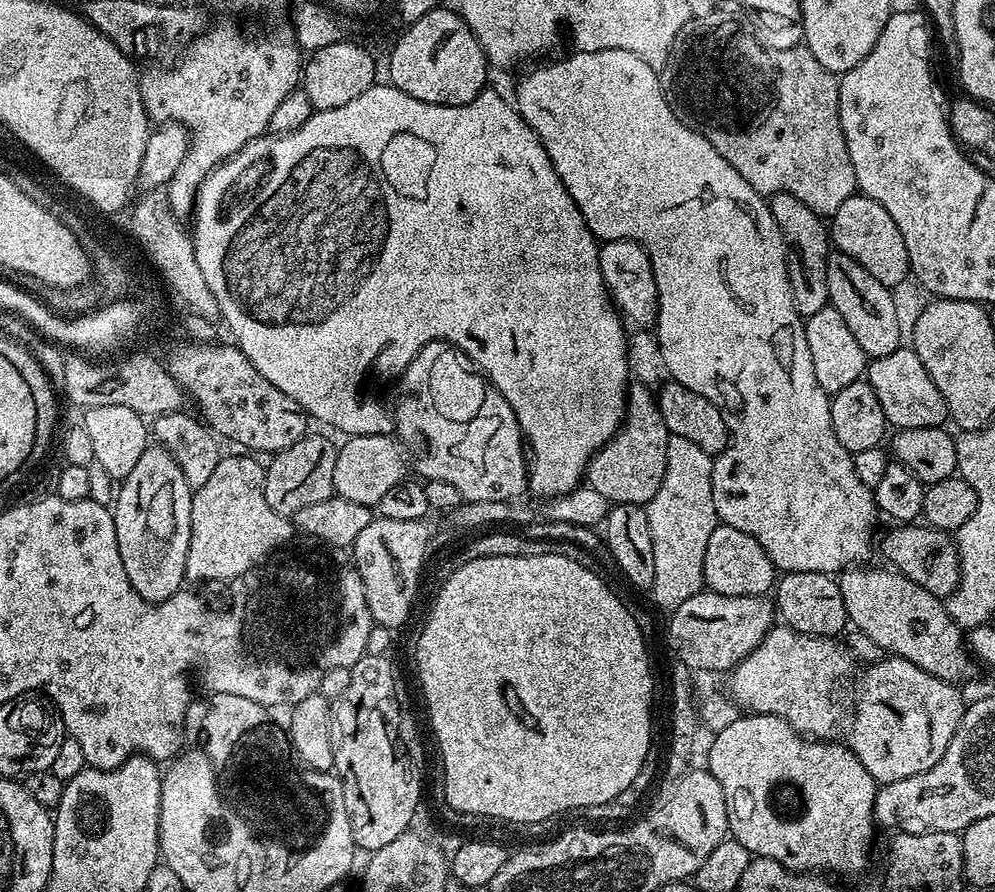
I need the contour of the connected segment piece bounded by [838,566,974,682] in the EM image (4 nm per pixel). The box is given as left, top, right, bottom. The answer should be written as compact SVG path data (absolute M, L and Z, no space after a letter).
M853 566L839 573L842 602L846 602L849 621L856 624L866 638L878 642L885 653L906 658L940 680L961 682L966 679L972 672L974 660L965 633L950 618L944 600L922 590L918 582L910 582L910 578L898 571L868 567Z

